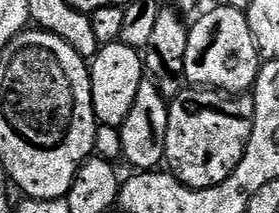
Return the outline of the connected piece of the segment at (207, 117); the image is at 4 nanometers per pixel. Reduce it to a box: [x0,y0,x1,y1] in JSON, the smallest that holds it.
[165,89,254,187]

